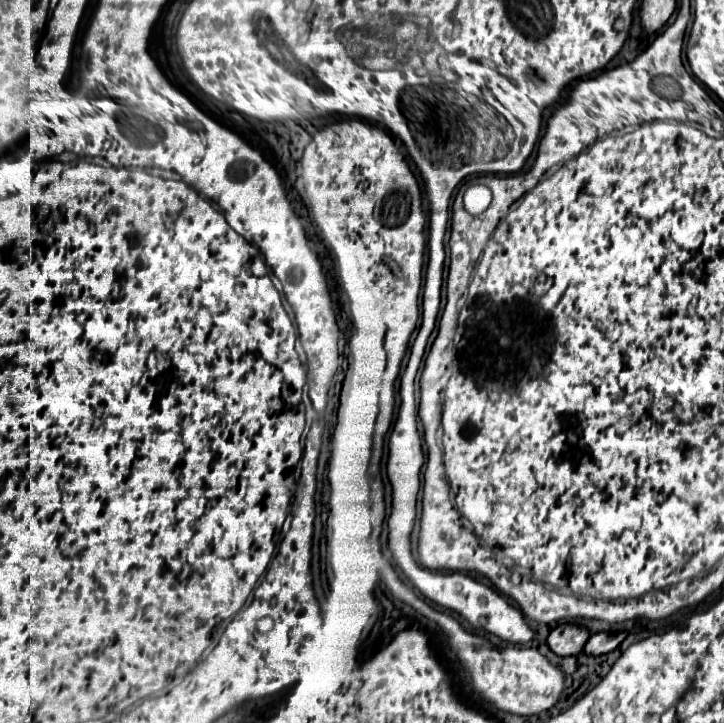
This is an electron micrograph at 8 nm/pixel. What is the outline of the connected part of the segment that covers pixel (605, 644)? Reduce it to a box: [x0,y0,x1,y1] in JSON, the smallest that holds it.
[584,632,626,656]

